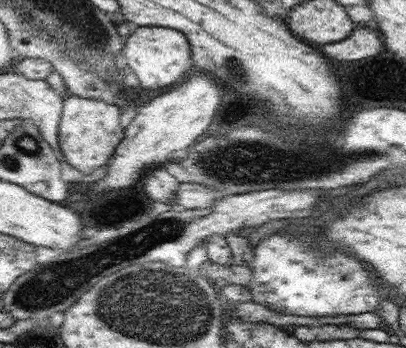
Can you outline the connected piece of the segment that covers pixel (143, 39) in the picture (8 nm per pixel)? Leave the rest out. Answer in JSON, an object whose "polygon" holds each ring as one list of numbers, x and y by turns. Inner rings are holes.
{"polygon":[[158,26,133,27,132,30,128,42,125,43,126,48,120,53,124,54,128,62,134,85,140,85,146,90,158,90,158,88,181,84,186,80,192,62,190,62,190,44,182,32,170,28,158,28]]}

